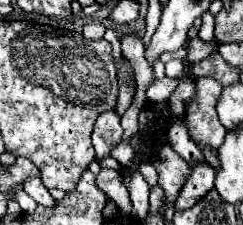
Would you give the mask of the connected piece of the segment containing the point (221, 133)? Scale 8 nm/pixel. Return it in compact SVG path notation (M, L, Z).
M197 78L195 86L197 86L197 94L195 100L187 102L189 110L185 110L185 126L189 128L189 134L195 142L203 142L209 144L211 148L219 148L227 134L227 128L219 124L215 112L215 104L223 86L211 78Z

